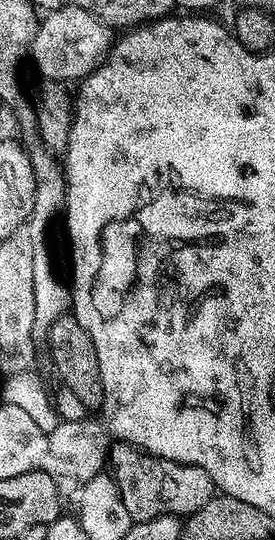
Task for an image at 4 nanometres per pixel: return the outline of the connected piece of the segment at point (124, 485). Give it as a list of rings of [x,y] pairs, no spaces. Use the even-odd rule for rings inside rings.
[[[116,442],[110,450],[110,474],[120,490],[121,504],[129,512],[133,522],[145,522],[161,518],[163,514],[184,516],[202,508],[217,493],[212,478],[202,468],[187,466],[174,460],[156,458],[128,445]]]

